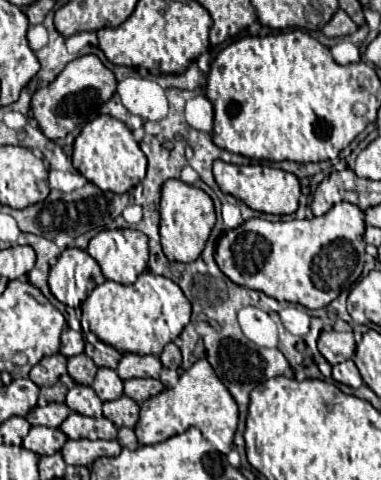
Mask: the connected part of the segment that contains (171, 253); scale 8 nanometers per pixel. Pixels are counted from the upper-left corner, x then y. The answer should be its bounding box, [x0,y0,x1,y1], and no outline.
[160,180,216,262]

